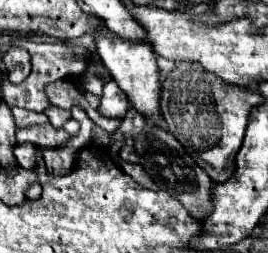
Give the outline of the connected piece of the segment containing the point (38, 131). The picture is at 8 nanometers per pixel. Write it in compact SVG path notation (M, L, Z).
M42 123L42 125L30 125L30 127L22 127L16 131L16 141L18 143L32 143L38 145L42 149L48 147L60 147L70 139L70 135L64 129L56 129L52 127L52 123Z

